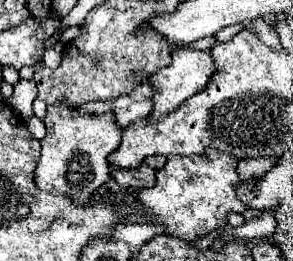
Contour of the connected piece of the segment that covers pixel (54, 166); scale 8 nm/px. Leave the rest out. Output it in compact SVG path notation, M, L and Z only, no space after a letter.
M50 104L46 118L46 136L40 140L42 156L36 166L36 184L46 192L58 192L78 202L88 202L92 192L110 178L108 156L118 148L122 128L112 112L80 114L76 104Z

